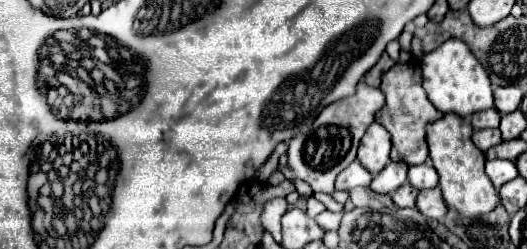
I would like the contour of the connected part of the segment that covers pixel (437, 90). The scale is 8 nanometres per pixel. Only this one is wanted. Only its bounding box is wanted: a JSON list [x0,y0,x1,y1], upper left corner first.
[421,38,493,116]

